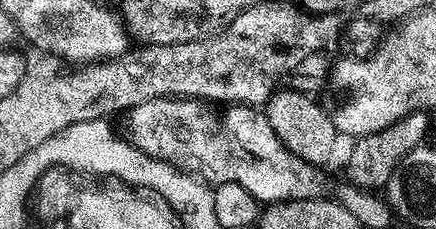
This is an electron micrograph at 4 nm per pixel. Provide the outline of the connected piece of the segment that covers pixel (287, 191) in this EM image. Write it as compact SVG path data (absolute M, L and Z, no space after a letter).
M157 98L129 111L129 118L130 136L138 149L197 176L203 183L240 184L260 204L323 197L323 171L288 152L261 109L237 104L219 108L197 99Z

